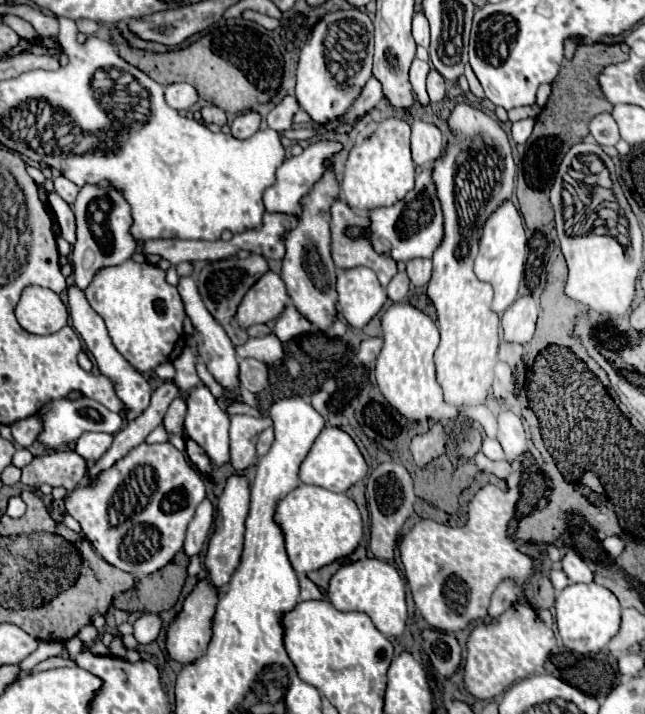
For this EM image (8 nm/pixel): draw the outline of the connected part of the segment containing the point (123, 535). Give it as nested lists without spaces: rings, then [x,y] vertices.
[[[142,443],[102,473],[96,485],[70,493],[66,511],[82,525],[104,561],[140,577],[162,569],[182,549],[186,527],[204,497],[204,483],[184,453],[166,443]]]

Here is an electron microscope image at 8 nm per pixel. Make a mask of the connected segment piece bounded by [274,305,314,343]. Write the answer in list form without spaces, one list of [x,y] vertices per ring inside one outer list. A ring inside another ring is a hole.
[[[286,305],[286,309],[282,311],[282,315],[278,317],[276,327],[274,327],[274,333],[278,335],[278,339],[282,343],[286,343],[292,337],[310,333],[310,331],[314,331],[312,323],[294,305]]]

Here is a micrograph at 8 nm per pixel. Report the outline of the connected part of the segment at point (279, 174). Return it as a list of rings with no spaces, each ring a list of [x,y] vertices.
[[[318,141],[318,143],[312,143],[310,147],[306,147],[302,151],[302,155],[298,157],[290,157],[286,159],[278,169],[276,169],[276,183],[272,187],[268,187],[262,195],[262,201],[264,201],[264,207],[266,211],[270,213],[286,213],[286,215],[294,215],[298,209],[300,209],[300,199],[302,195],[306,195],[312,185],[322,177],[322,173],[326,171],[326,159],[332,159],[338,151],[342,149],[340,143],[334,143],[334,141]]]

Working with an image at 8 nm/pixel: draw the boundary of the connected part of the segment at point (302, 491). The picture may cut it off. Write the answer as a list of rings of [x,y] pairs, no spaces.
[[[300,483],[294,491],[290,491],[278,503],[274,521],[284,533],[286,553],[296,573],[310,573],[346,557],[362,541],[362,517],[356,503],[344,493],[326,491],[316,485]]]

